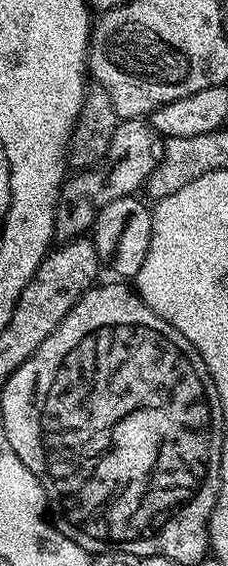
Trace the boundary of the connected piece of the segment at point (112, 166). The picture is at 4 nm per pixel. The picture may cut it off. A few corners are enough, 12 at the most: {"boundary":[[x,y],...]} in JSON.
{"boundary":[[144,119],[119,120],[108,158],[69,174],[55,238],[91,232],[96,215],[136,195],[162,158]]}

